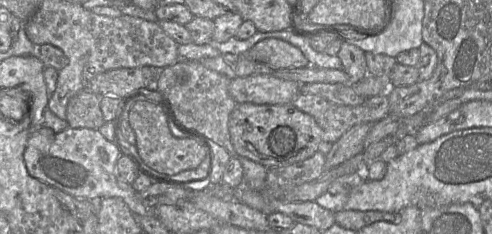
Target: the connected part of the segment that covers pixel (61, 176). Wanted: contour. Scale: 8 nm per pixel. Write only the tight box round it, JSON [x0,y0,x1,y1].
[24,125,156,217]

